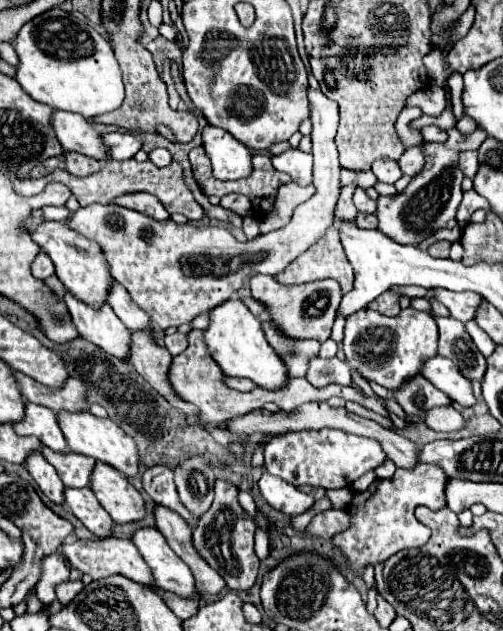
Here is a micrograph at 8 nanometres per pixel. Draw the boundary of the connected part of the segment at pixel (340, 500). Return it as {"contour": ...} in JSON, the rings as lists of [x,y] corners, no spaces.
{"contour":[[[343,488],[343,490],[327,490],[325,492],[325,498],[329,498],[331,506],[333,508],[341,508],[345,510],[351,502],[351,496],[353,496],[353,490],[351,488]]]}

